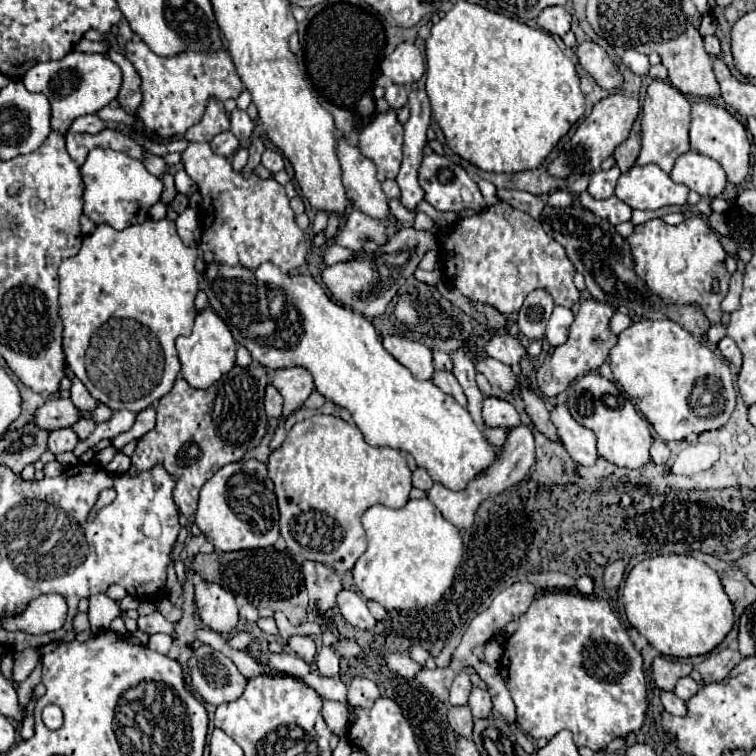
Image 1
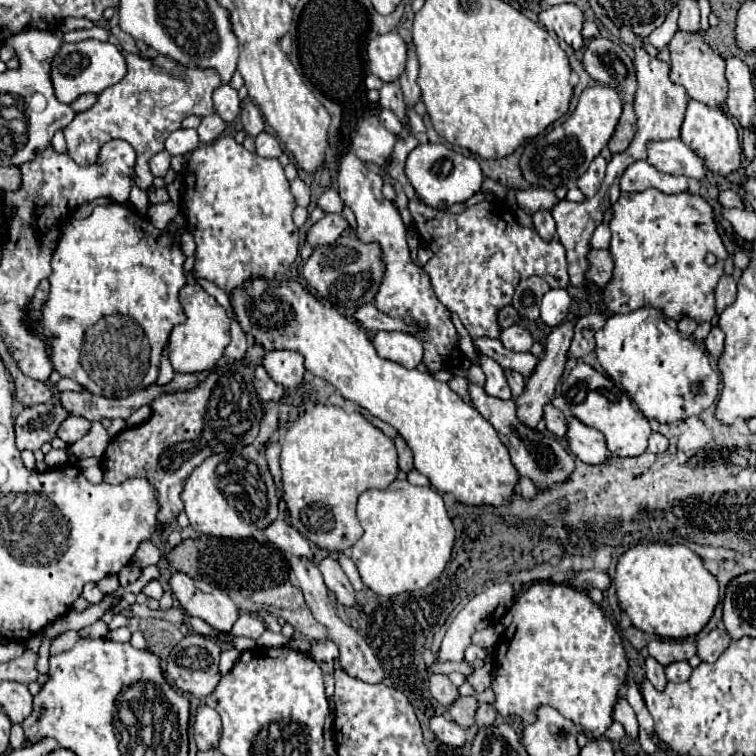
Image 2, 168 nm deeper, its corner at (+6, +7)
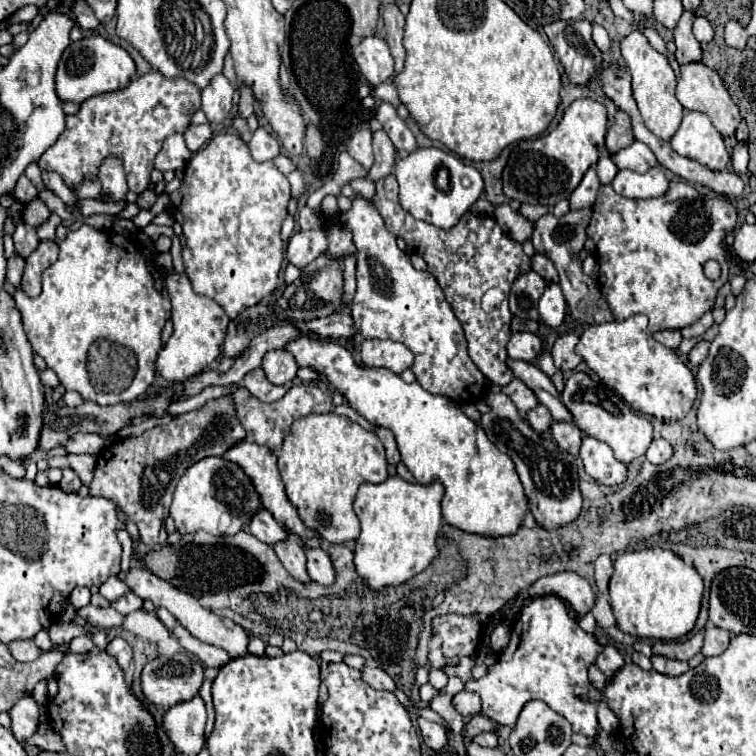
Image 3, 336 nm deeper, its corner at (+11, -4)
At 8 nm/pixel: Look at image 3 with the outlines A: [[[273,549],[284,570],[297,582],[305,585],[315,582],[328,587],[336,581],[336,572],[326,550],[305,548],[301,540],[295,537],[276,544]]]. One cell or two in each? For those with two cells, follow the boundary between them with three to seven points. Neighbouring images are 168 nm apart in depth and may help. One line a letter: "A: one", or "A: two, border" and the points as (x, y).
A: two, border (305, 548), (307, 574), (311, 581)

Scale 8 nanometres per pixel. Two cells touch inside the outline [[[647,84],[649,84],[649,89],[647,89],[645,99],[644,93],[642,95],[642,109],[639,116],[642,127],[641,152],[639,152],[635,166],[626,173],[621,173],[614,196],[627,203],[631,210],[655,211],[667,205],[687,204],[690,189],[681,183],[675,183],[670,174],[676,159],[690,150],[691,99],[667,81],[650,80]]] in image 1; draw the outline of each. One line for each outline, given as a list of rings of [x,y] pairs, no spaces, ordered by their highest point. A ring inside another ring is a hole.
[[[650,80],[647,95],[641,99],[640,125],[641,152],[636,161],[637,165],[658,165],[665,173],[671,174],[676,159],[690,150],[690,111],[691,99],[680,93],[677,88],[667,81]]]
[[[635,164],[626,173],[621,173],[614,196],[627,203],[631,210],[655,211],[667,205],[687,204],[689,192],[690,189],[675,183],[658,165]]]

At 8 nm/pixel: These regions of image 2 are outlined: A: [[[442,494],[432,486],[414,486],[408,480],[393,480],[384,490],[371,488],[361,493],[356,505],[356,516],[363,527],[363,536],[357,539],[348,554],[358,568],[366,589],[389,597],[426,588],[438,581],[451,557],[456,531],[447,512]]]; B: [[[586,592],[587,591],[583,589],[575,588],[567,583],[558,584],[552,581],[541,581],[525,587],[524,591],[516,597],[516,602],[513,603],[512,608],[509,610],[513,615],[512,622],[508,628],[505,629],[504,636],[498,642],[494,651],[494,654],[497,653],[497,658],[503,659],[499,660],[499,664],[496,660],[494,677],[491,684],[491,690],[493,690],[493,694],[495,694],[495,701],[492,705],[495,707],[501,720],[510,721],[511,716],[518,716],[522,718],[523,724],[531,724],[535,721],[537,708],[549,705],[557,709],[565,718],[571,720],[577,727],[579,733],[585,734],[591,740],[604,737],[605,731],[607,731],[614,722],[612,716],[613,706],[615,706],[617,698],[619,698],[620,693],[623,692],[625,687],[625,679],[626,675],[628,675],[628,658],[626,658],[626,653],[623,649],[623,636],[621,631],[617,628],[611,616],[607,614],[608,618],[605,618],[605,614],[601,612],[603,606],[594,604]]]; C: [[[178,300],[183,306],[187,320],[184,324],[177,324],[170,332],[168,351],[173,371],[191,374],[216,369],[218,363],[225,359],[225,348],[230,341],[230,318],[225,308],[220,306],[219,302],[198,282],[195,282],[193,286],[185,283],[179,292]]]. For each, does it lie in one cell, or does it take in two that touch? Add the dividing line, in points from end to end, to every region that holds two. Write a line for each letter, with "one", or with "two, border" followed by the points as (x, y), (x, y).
A: one
B: one
C: one

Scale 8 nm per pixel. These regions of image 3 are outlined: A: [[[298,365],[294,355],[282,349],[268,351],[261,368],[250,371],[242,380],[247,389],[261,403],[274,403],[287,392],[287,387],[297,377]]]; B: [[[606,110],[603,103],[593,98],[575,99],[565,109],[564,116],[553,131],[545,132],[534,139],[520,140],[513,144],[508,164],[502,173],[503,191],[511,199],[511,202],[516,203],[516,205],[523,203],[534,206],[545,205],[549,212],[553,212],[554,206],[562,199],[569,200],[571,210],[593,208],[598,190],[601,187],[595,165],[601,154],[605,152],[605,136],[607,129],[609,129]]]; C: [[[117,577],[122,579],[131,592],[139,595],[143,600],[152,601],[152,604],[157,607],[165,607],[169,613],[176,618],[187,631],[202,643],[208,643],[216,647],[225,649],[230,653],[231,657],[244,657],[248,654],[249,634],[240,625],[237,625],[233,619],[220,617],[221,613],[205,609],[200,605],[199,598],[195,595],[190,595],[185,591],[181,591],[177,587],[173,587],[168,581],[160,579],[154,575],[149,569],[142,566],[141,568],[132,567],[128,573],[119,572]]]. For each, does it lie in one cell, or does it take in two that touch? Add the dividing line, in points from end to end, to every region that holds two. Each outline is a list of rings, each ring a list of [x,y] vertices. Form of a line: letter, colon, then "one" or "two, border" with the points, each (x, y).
A: two, border (261, 368), (269, 382), (286, 387)
B: two, border (594, 166), (591, 166), (584, 173), (578, 184), (568, 195), (569, 199)
C: one

